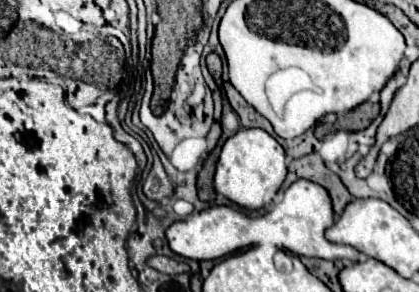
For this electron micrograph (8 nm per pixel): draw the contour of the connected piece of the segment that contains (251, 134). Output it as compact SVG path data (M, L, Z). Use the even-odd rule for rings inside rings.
M239 129L229 137L221 149L217 171L215 171L215 191L243 209L261 209L269 205L279 191L287 173L287 157L283 147L263 129Z

